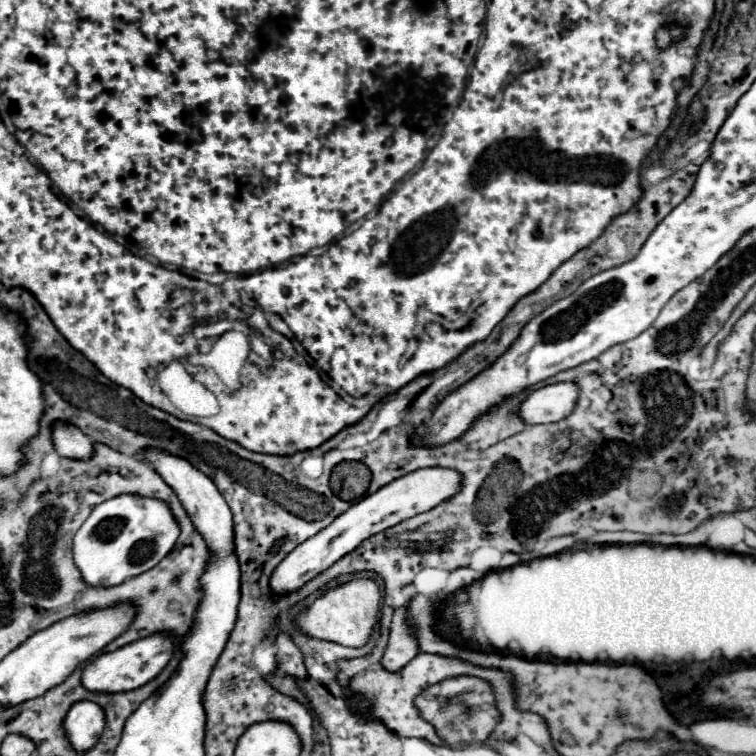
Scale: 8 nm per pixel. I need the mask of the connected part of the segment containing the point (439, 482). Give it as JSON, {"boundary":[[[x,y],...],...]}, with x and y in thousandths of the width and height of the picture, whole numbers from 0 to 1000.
{"boundary":[[[565,618],[565,620],[554,620],[554,623],[546,623],[536,631],[528,631],[528,634],[517,636],[515,642],[504,644],[501,649],[496,649],[491,655],[483,655],[480,660],[467,665],[454,681],[448,681],[435,697],[425,700],[425,705],[414,708],[411,713],[406,713],[396,724],[390,724],[366,747],[366,753],[358,761],[361,787],[369,790],[369,787],[377,787],[377,784],[393,782],[409,766],[414,766],[417,761],[422,761],[425,755],[438,750],[443,742],[448,742],[454,734],[464,731],[485,710],[491,710],[496,705],[504,705],[504,702],[525,694],[525,692],[530,692],[530,689],[536,689],[536,687],[541,687],[552,679],[560,679],[560,676],[567,676],[567,673],[578,671],[589,660],[599,657],[607,647],[610,647],[610,628],[604,623]]]}

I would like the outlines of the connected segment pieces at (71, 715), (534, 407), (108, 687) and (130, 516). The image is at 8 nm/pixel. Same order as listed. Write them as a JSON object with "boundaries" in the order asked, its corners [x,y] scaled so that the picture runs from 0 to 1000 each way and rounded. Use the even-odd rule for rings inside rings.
{"boundaries":[[[[104,927],[91,938],[86,948],[86,972],[91,975],[91,985],[97,993],[115,996],[128,985],[134,970],[139,964],[139,946],[128,930]]],[[[734,507],[702,517],[687,536],[687,554],[694,562],[731,560],[750,552],[763,533],[766,515],[761,507]]],[[[205,837],[200,843],[176,848],[149,864],[134,864],[123,874],[110,882],[107,906],[123,917],[165,917],[181,909],[189,909],[200,898],[205,898],[213,885],[224,877],[229,861],[229,848],[221,837]]],[[[157,655],[128,668],[97,710],[97,742],[120,776],[149,776],[202,753],[231,721],[237,692],[218,663]]]]}

